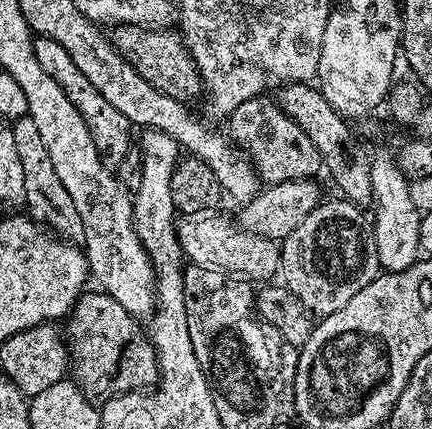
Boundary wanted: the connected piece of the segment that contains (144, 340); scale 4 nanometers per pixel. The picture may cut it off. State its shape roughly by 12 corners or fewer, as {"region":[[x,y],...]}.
{"region":[[101,289],[64,323],[72,381],[95,405],[158,382],[159,352]]}

